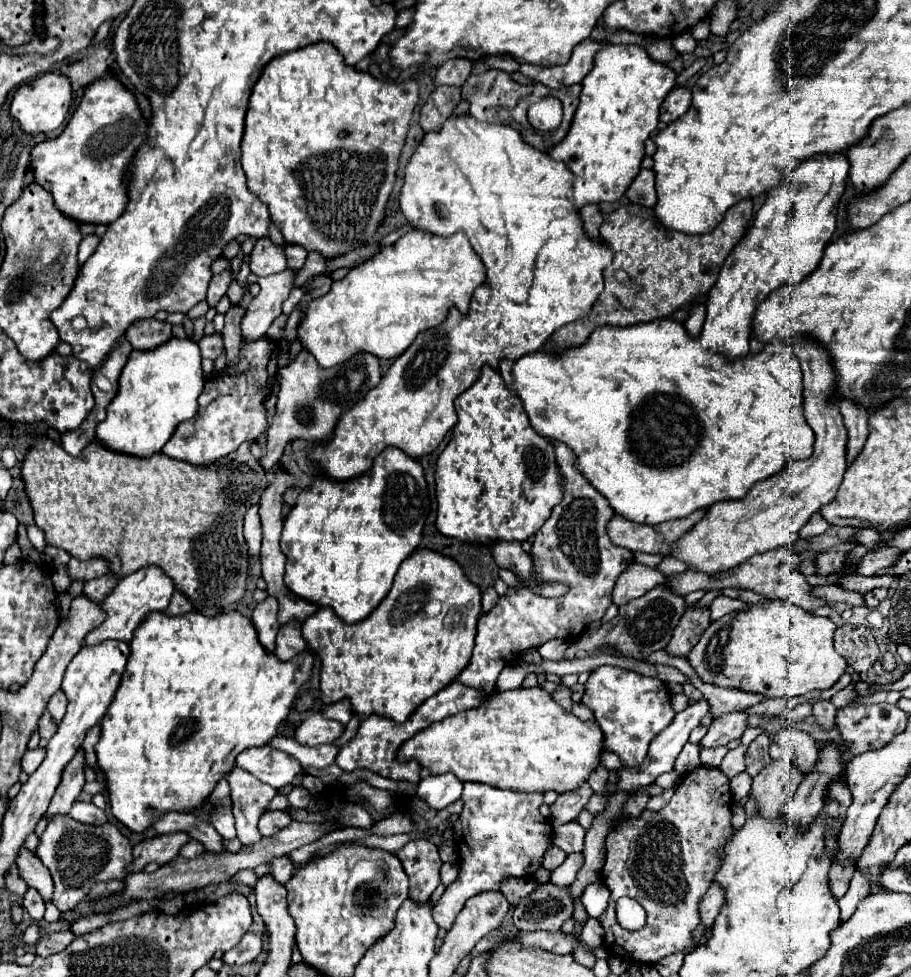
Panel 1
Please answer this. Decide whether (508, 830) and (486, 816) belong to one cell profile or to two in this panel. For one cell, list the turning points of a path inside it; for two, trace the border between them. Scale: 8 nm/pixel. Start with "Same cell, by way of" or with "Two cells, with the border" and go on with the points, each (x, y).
Same cell, by way of (501, 827)

